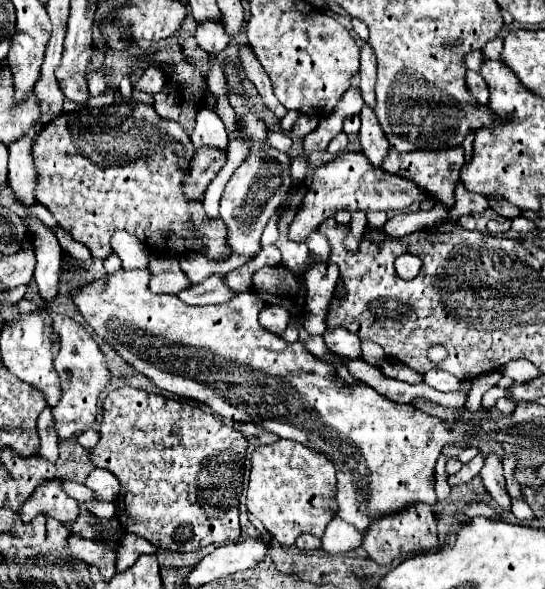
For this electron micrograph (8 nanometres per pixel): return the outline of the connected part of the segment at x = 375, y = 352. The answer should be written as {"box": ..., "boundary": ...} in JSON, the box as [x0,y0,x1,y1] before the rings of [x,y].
{"box":[361,340,386,366],"boundary":[[[362,340],[361,357],[373,366],[380,366],[386,355],[380,345],[369,340]]]}

